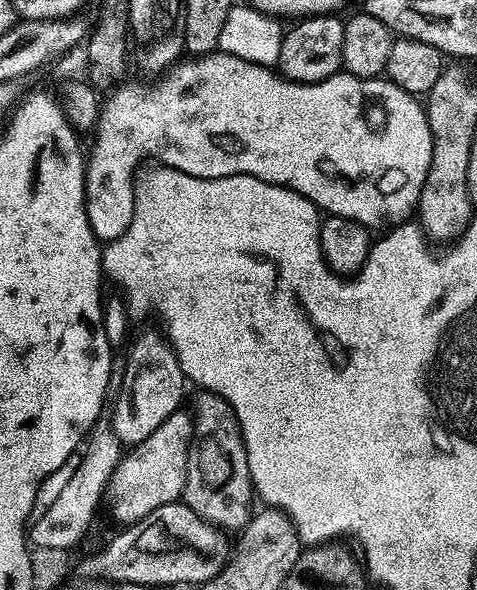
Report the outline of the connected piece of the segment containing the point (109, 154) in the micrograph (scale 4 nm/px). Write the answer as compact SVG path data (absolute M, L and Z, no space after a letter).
M224 53L202 55L192 58L189 62L178 62L168 72L165 83L157 83L146 91L133 91L130 95L115 98L111 103L100 108L100 118L96 124L96 134L99 133L97 144L93 147L93 155L88 156L85 164L85 208L87 221L99 241L110 243L127 233L133 220L133 200L135 198L135 178L133 170L140 165L141 159L153 154L158 164L173 167L176 171L187 173L191 177L200 179L218 179L232 175L250 175L259 177L259 181L267 181L271 185L279 185L307 197L317 206L318 211L326 216L338 215L347 217L351 221L359 221L367 228L392 229L406 222L416 212L417 202L423 189L423 181L427 181L427 171L431 169L431 151L433 138L431 125L425 116L422 100L416 95L407 93L399 85L390 83L388 78L359 79L348 73L338 73L327 77L318 83L297 83L293 79L286 79L273 67L264 67L251 61L243 61L239 57L231 57Z

